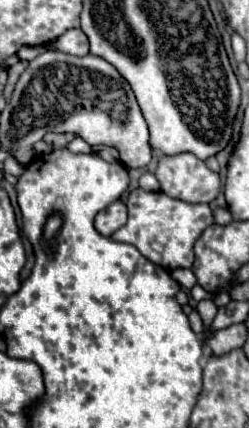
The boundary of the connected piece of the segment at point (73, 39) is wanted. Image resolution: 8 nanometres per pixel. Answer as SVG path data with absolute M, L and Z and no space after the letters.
M78 28L68 30L60 38L56 38L52 42L52 48L60 50L60 52L66 52L66 54L72 54L72 56L86 56L90 52L88 36Z

